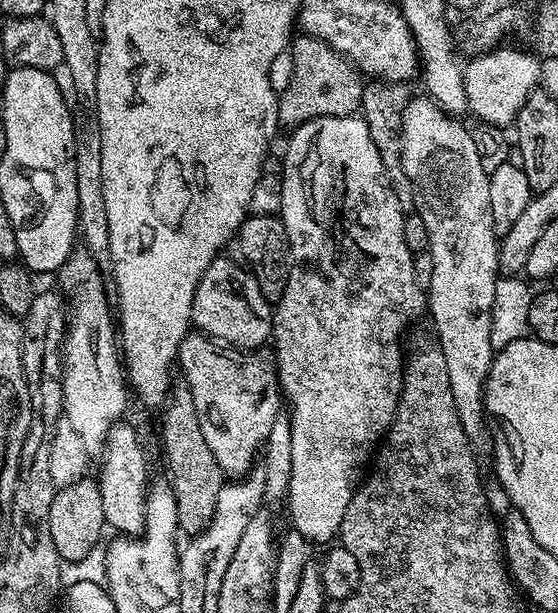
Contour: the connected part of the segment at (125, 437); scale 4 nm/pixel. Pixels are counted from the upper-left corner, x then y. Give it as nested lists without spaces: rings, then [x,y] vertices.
[[[118,421],[110,428],[106,442],[102,448],[100,462],[102,468],[96,472],[98,488],[100,489],[100,501],[104,505],[104,517],[111,528],[115,527],[115,532],[126,537],[138,537],[146,530],[146,493],[148,482],[146,483],[146,455],[142,452],[142,445],[138,441],[139,432],[133,422]]]

